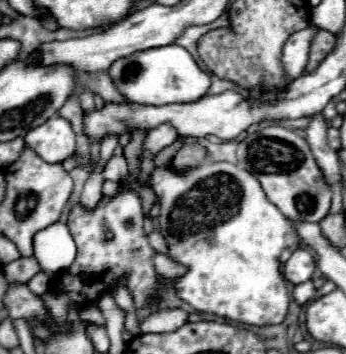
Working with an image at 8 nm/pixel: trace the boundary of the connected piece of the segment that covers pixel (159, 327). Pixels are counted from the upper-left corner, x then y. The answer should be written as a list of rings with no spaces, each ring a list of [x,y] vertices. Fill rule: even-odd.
[[[161,309],[151,313],[139,323],[141,333],[163,333],[175,331],[187,321],[187,313],[183,309]]]

